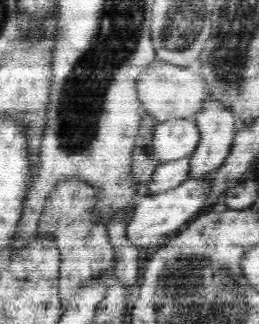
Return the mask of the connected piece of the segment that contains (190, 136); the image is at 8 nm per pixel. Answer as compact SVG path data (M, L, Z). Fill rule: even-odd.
M170 118L158 123L154 130L153 150L158 164L171 160L188 158L196 149L199 139L199 127L191 118Z

